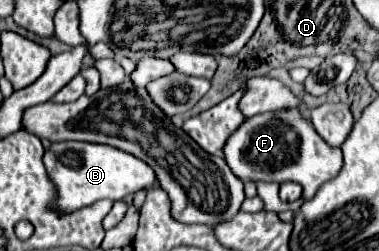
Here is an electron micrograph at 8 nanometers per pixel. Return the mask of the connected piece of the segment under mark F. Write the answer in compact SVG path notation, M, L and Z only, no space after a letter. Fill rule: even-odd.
M296 110L266 112L246 118L246 122L228 138L224 156L240 180L298 182L304 188L304 202L312 200L318 188L338 176L342 168L342 150L328 146Z

